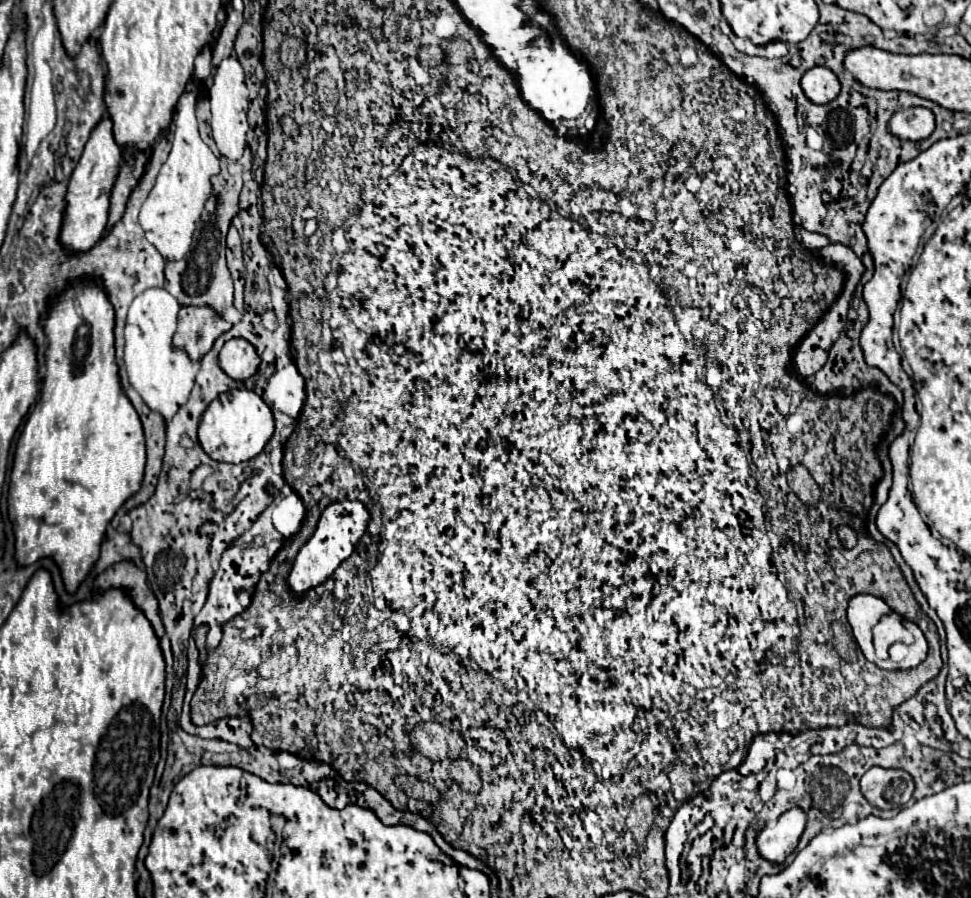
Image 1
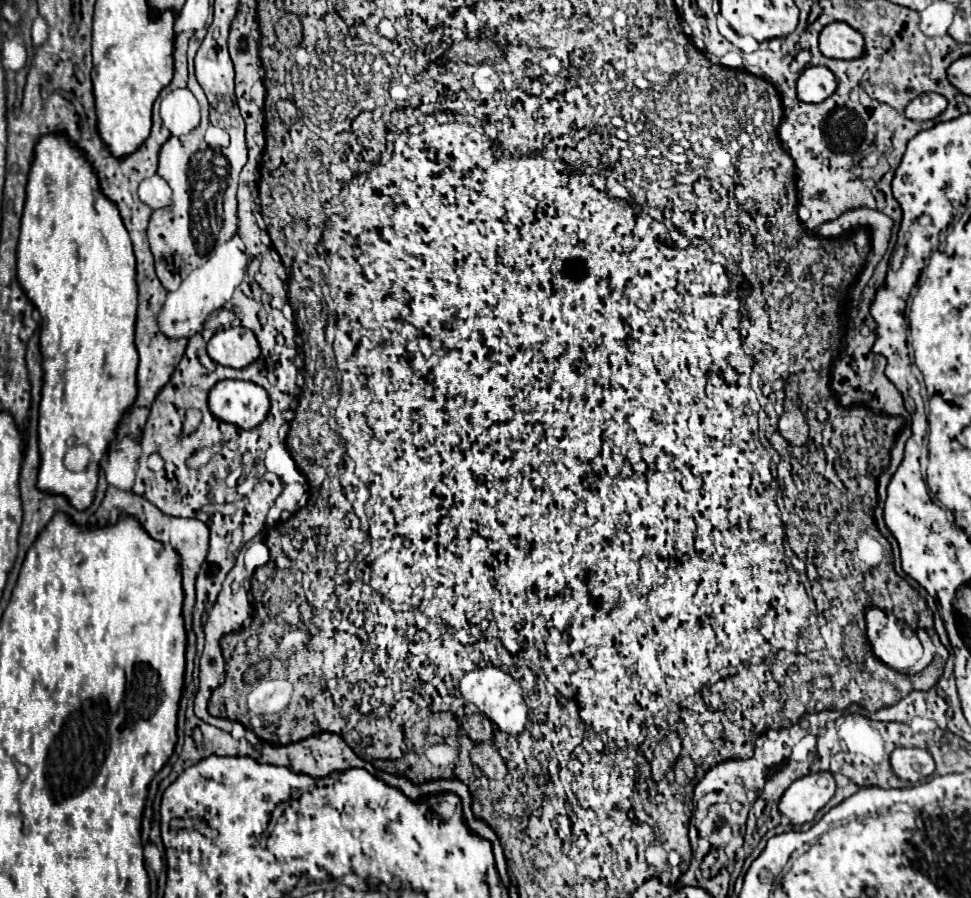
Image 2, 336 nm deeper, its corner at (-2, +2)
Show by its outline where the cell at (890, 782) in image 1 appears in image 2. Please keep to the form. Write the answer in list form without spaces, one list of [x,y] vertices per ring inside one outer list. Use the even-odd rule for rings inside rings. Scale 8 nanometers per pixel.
[[[896,748],[890,762],[896,776],[910,782],[918,782],[934,772],[934,758],[922,748]]]

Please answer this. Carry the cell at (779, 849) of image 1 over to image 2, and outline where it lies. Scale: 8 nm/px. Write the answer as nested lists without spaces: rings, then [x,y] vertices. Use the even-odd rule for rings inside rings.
[[[816,772],[812,776],[802,776],[792,782],[792,786],[780,798],[780,812],[794,824],[810,822],[820,808],[834,796],[836,782],[830,772]]]

